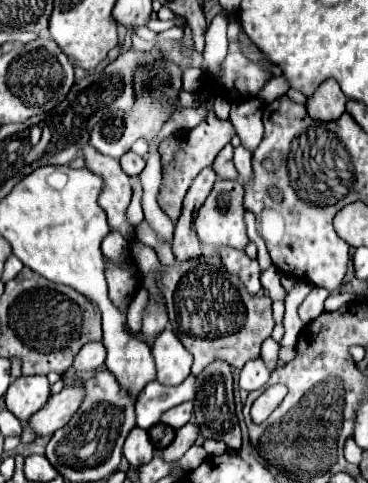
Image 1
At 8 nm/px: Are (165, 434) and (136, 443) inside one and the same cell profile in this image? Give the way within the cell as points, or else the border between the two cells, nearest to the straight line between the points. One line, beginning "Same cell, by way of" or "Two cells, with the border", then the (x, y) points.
Two cells, with the border (147, 430), (148, 435), (150, 436), (150, 439), (152, 440), (152, 443), (154, 444), (157, 453)

